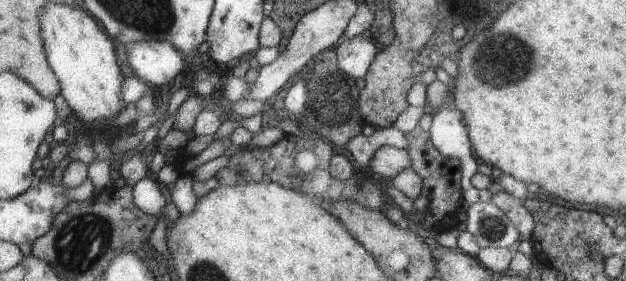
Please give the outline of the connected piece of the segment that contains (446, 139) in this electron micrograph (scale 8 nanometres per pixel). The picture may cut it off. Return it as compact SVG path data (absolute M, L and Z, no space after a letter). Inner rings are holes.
M453 105L442 107L432 116L432 125L429 134L436 149L448 158L456 158L462 162L461 188L464 190L464 198L472 205L479 200L479 191L472 186L472 176L478 172L478 165L472 156L472 144L468 136L468 126L462 118L462 112Z

